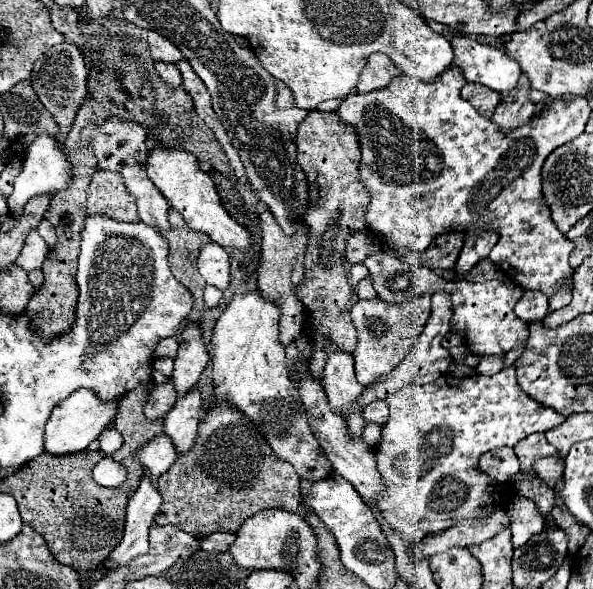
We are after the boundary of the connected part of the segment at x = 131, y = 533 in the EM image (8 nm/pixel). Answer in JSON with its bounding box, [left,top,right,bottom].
[103,475,161,569]

